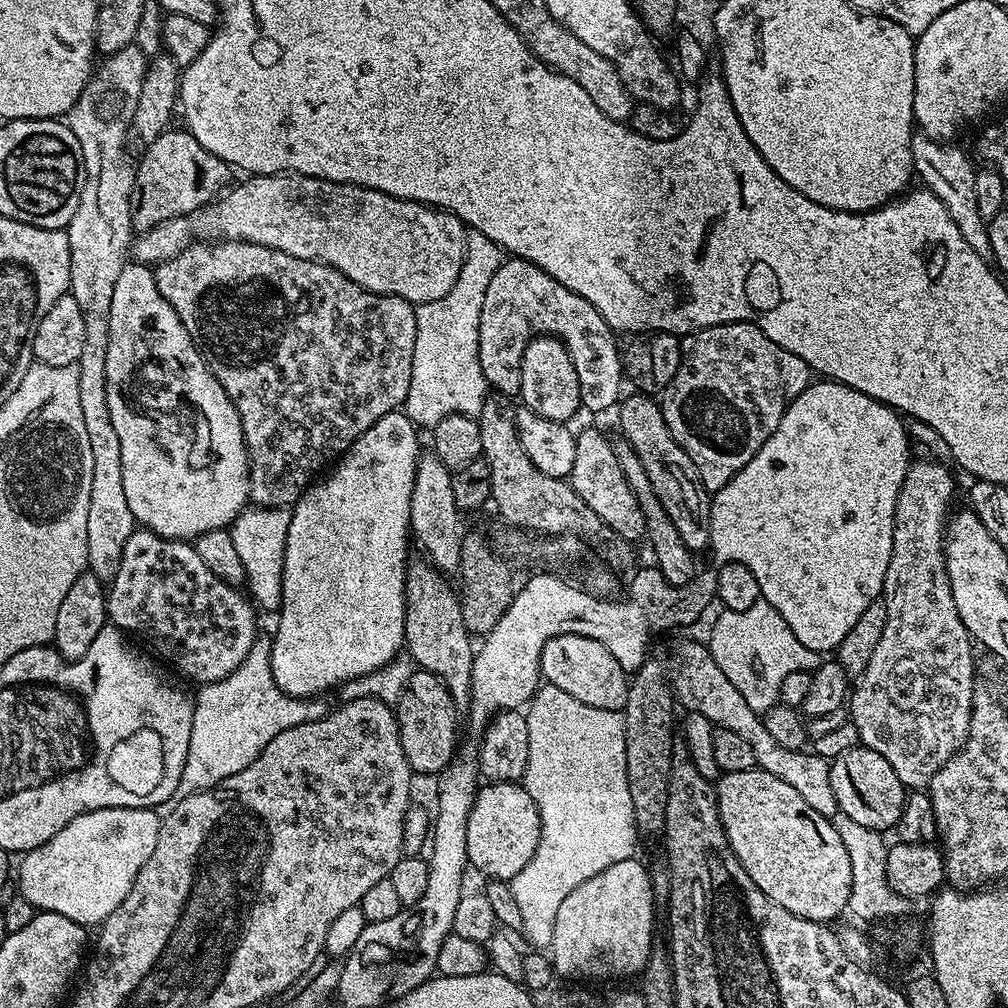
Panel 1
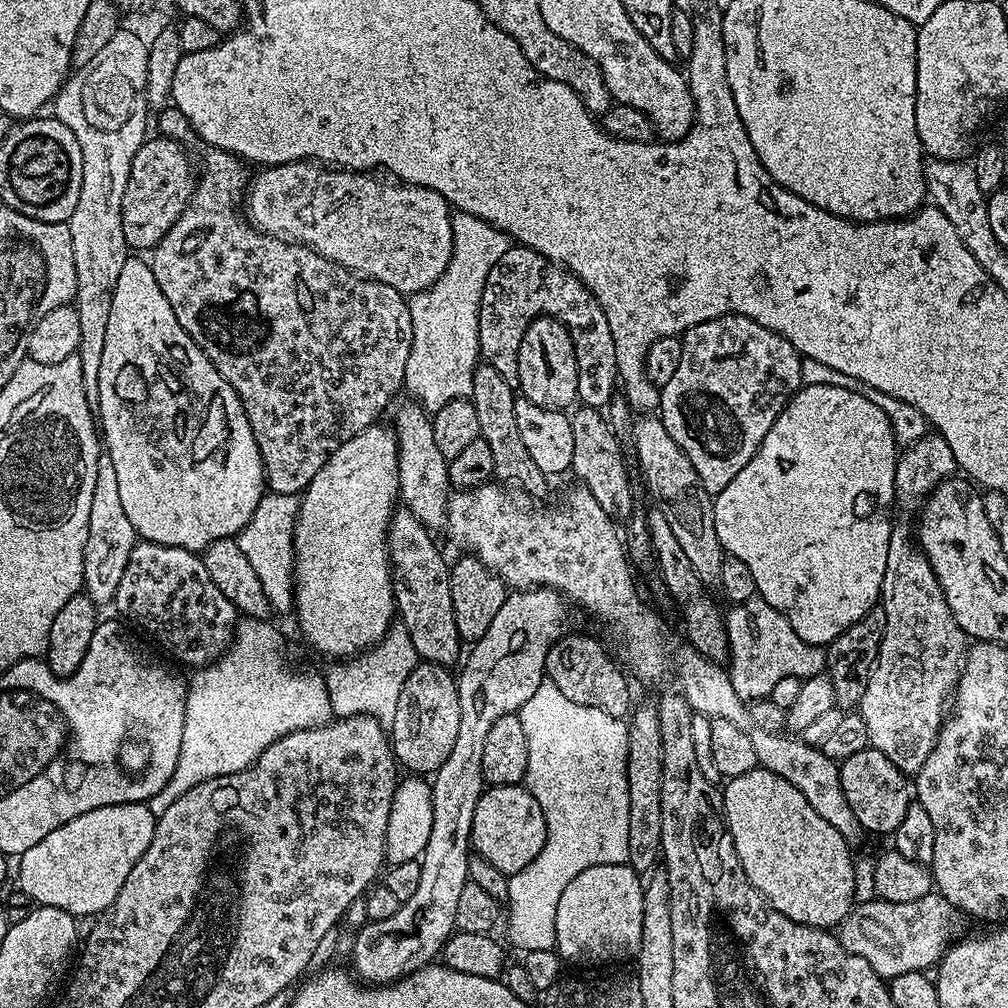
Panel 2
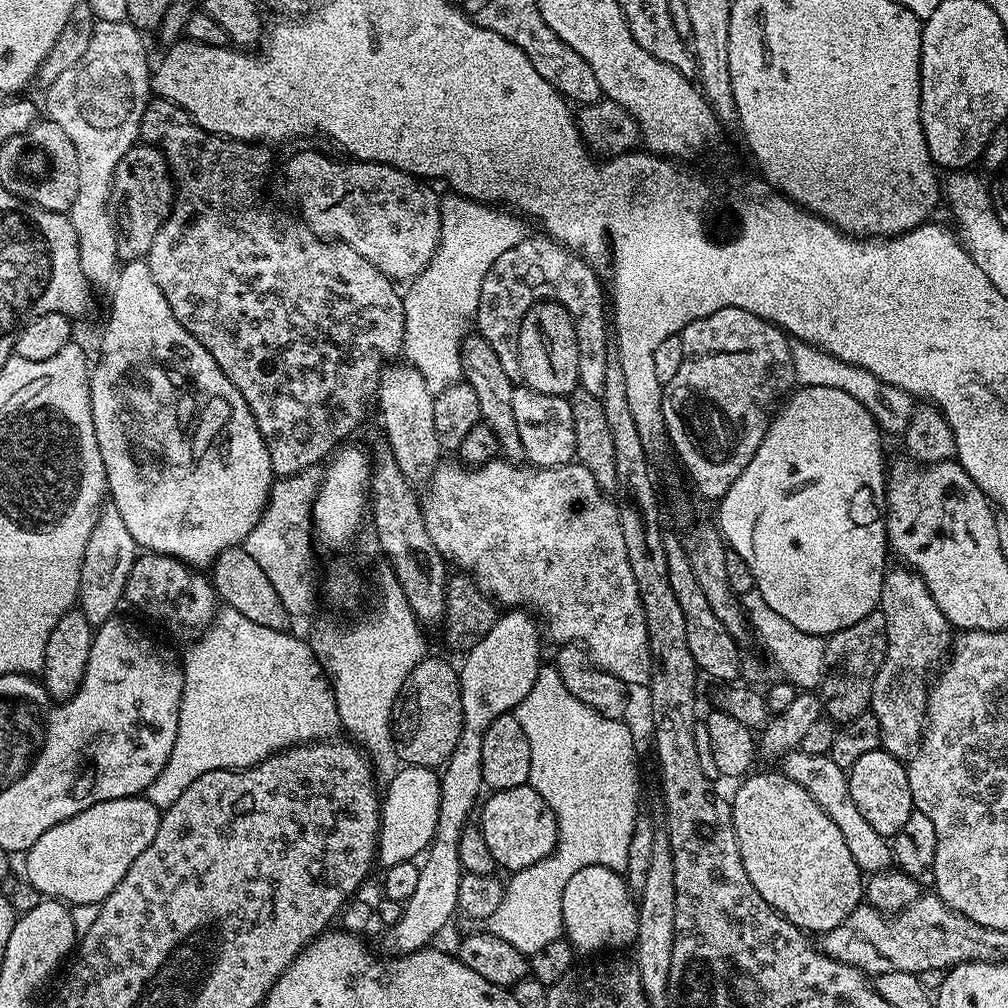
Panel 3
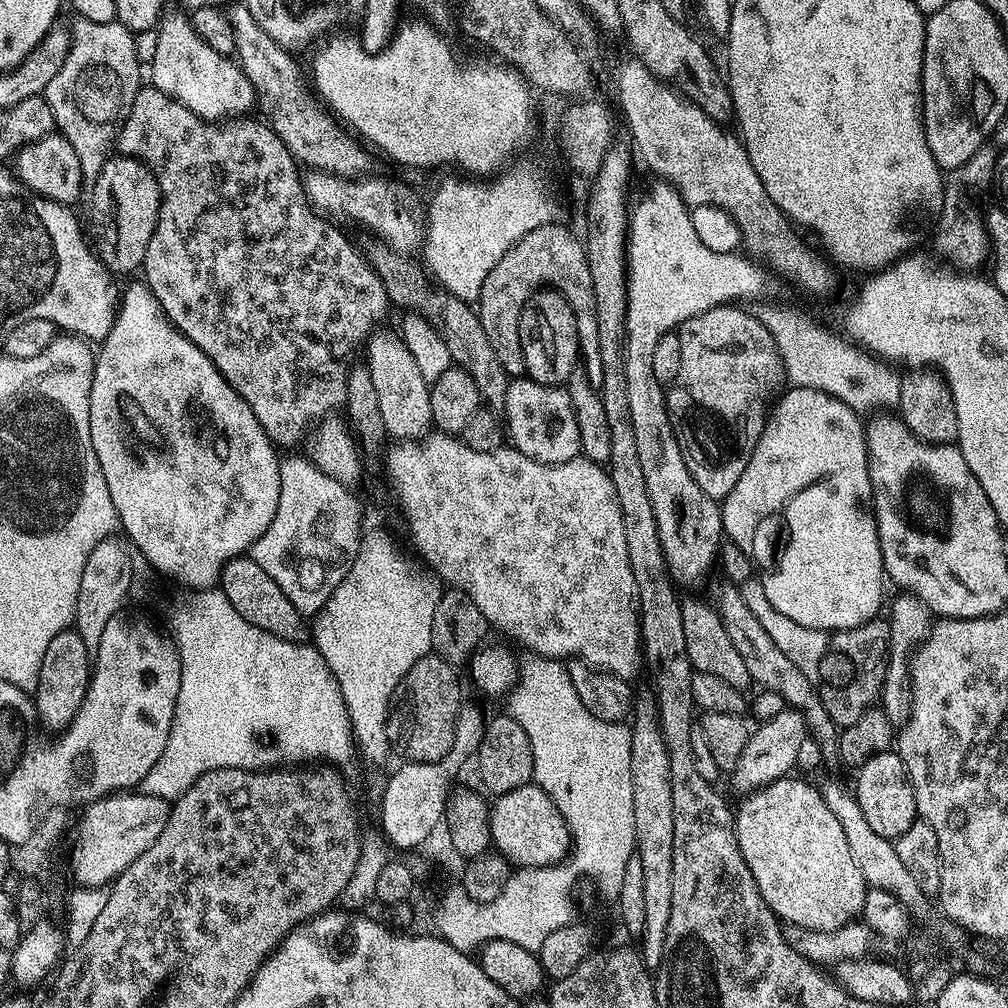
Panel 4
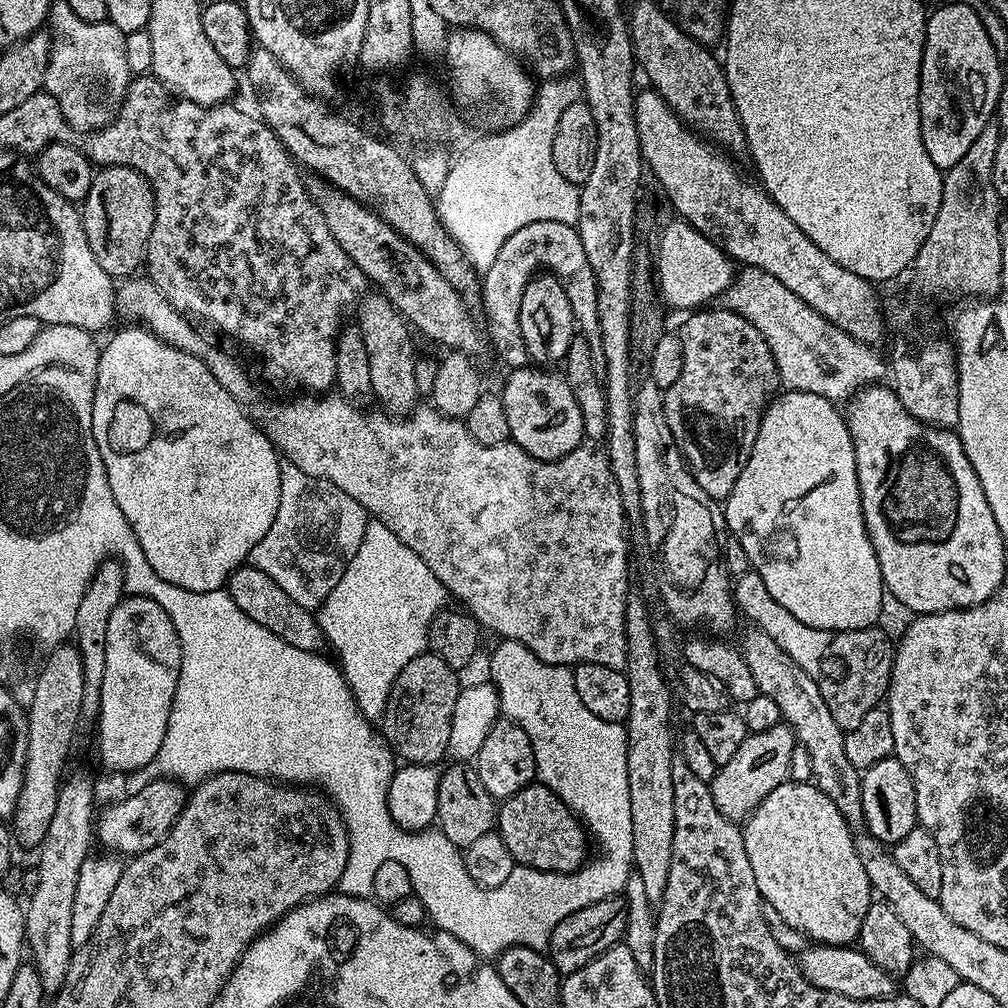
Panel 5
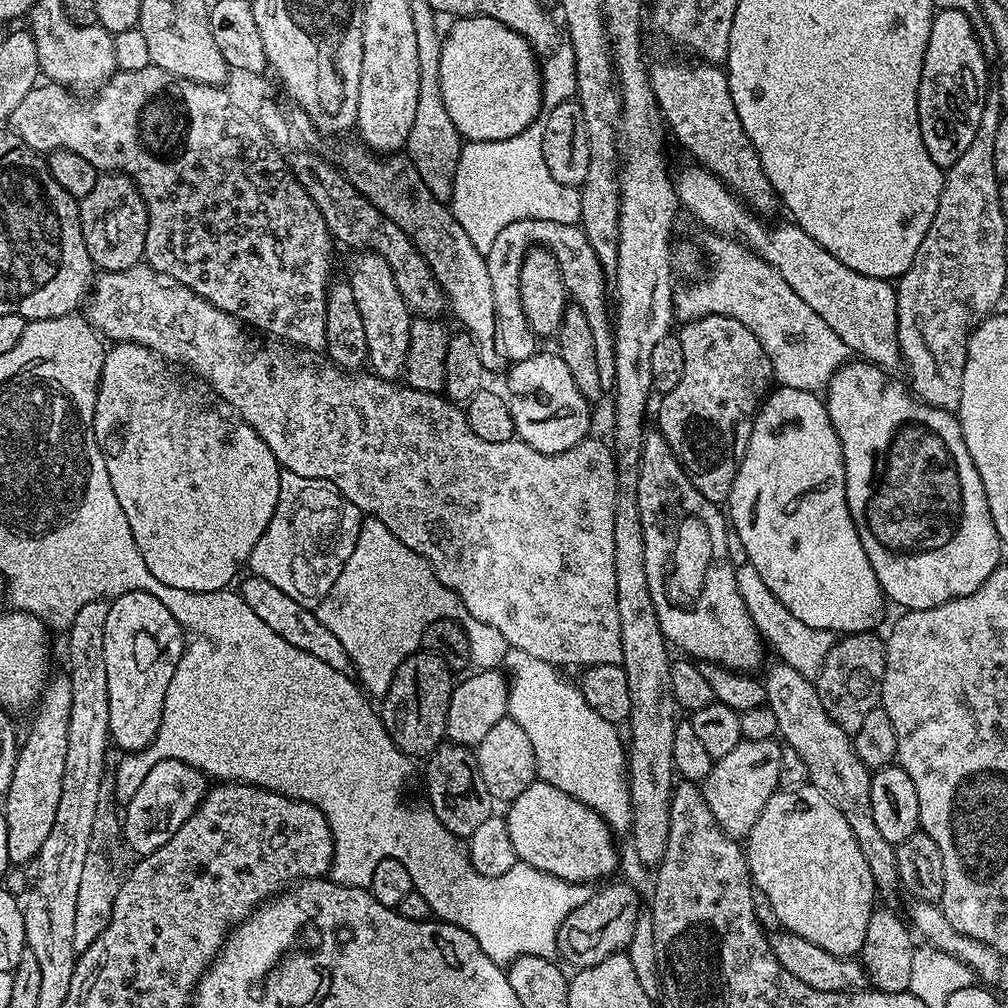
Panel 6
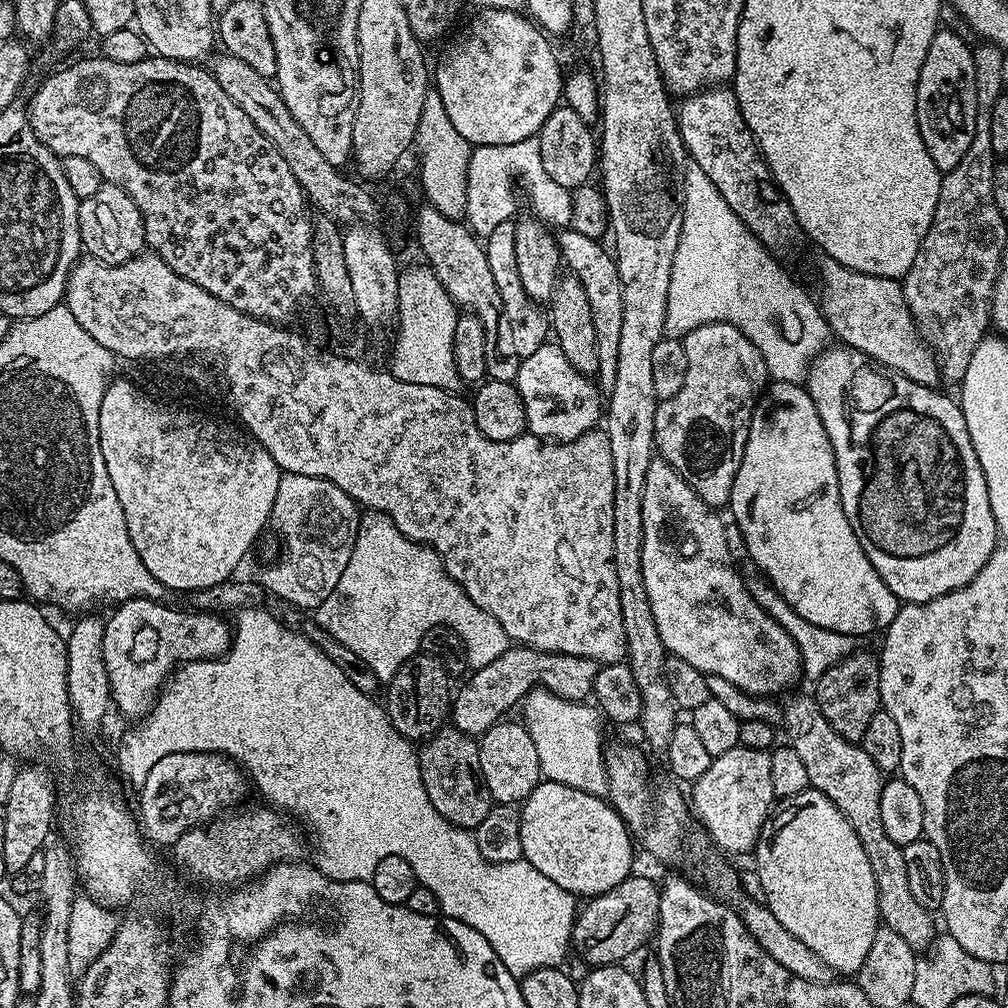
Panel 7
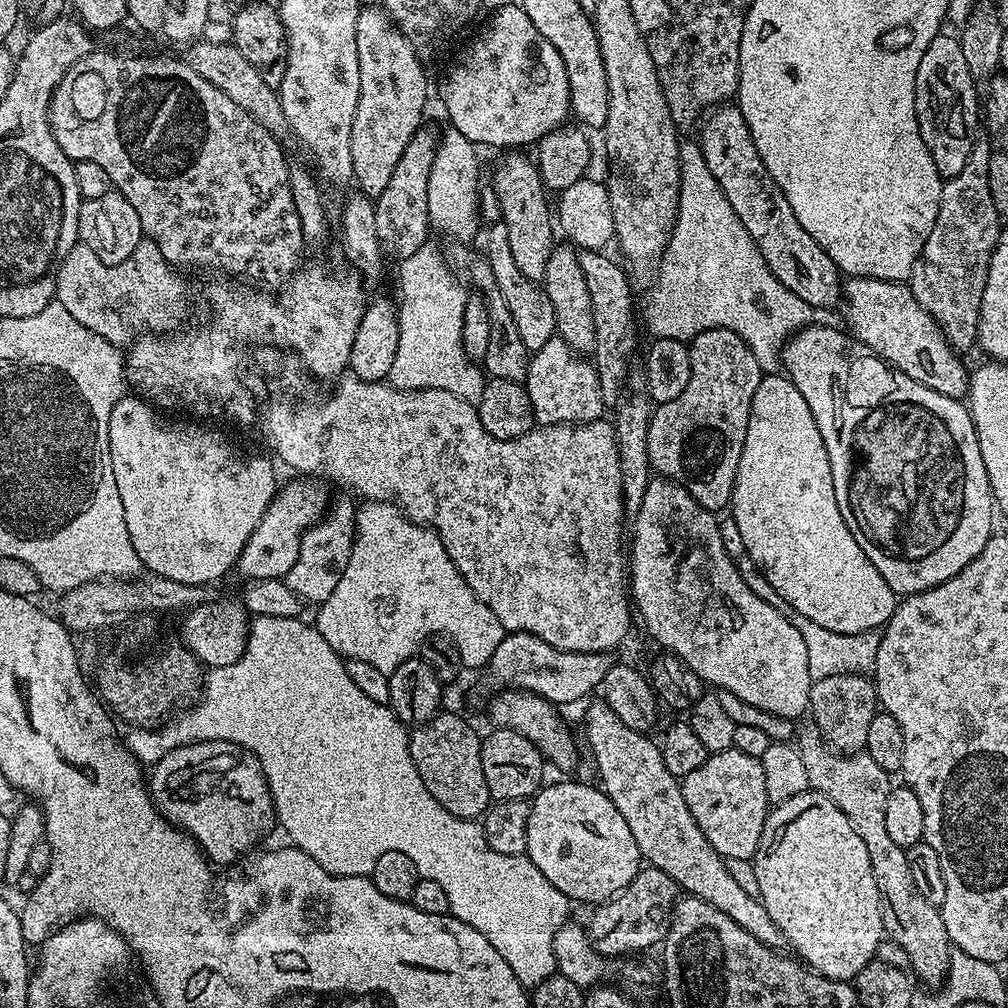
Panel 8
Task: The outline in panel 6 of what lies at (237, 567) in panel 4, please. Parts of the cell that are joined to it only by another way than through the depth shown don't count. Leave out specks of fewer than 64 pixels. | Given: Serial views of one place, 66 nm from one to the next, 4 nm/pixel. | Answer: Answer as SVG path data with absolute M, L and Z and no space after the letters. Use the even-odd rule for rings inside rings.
M245 575L239 584L238 591L246 606L250 606L250 610L254 610L254 614L258 614L258 618L262 618L262 622L266 622L266 626L270 626L270 630L278 634L278 638L286 638L290 646L298 646L298 650L314 654L314 658L326 662L326 666L334 666L334 670L346 673L353 671L352 659L348 657L346 650L342 650L342 642L338 642L338 638L334 638L334 634L330 634L330 630L322 626L313 609L294 602L294 598L282 594L282 590L274 586L274 582L266 582L266 578L261 576Z

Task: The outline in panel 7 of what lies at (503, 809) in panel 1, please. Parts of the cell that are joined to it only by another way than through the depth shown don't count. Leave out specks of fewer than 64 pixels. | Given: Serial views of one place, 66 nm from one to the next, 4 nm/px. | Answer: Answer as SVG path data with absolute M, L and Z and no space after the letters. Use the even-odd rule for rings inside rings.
M544 780L524 799L520 808L520 837L523 859L577 898L614 890L634 872L634 841L624 819L605 797L562 782Z

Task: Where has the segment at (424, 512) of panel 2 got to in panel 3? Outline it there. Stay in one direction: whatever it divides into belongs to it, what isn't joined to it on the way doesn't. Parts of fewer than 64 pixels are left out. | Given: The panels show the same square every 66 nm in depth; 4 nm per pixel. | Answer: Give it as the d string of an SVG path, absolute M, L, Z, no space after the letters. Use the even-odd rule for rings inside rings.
M392 362L380 374L380 420L390 446L394 450L394 458L402 474L409 482L432 479L432 472L441 463L442 449L438 442L438 434L434 430L434 393L422 382L422 376L407 362Z

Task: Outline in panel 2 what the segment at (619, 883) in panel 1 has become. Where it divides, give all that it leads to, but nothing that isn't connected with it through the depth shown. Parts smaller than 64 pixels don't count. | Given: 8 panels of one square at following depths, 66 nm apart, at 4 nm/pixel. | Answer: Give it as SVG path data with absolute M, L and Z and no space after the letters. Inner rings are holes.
M599 864L570 880L555 910L555 951L565 962L602 964L628 959L639 952L642 940L644 882L628 864Z

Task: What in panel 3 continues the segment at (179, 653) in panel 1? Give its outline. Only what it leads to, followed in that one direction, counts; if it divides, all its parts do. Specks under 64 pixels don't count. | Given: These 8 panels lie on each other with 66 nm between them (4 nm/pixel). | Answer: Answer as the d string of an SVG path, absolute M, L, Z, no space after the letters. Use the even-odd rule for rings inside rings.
M145 551L137 555L126 582L124 600L145 612L156 624L168 632L191 642L212 624L218 611L218 597L212 581L203 571L194 569L172 556Z

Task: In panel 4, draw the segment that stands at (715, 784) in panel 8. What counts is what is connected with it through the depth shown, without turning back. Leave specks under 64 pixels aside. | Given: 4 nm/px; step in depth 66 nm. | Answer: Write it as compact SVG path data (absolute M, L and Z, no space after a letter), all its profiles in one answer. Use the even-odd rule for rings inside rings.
M785 707L778 718L757 723L746 742L746 750L742 750L742 758L738 758L738 766L730 773L733 790L739 794L757 792L767 784L785 779L791 773L788 771L796 768L798 749L809 736L809 730L804 725L804 715L795 708Z

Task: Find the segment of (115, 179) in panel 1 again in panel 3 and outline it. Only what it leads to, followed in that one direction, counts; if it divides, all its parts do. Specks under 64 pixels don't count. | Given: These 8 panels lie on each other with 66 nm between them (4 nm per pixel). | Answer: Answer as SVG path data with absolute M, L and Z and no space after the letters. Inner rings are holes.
M100 22L93 27L90 46L83 60L77 67L58 74L53 84L47 85L44 96L44 108L47 119L52 120L74 142L74 154L78 154L78 198L74 198L74 206L70 219L74 226L74 234L78 234L78 256L82 262L82 272L86 274L88 283L93 286L116 283L116 273L122 261L118 254L116 241L116 222L110 211L112 198L112 179L118 162L140 140L140 123L142 114L150 103L150 67L148 68L148 52L144 49L141 29L127 22ZM111 504L101 507L94 530L90 530L90 542L86 542L86 554L80 567L79 611L86 614L86 622L93 626L105 624L117 615L116 607L124 600L126 582L138 555L138 546L130 538L130 529L122 522L122 514Z

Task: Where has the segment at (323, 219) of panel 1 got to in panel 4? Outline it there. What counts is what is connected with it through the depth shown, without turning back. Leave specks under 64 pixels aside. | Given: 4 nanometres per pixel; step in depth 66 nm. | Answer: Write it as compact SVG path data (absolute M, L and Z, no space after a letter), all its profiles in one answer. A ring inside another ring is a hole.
M312 170L303 177L302 183L304 192L308 196L308 203L329 221L349 220L350 223L373 232L377 236L373 237L381 245L391 248L394 252L419 253L426 240L425 205L422 200L420 204L414 189L407 188L396 180L387 180L384 176L376 175L368 174L363 178L349 178Z

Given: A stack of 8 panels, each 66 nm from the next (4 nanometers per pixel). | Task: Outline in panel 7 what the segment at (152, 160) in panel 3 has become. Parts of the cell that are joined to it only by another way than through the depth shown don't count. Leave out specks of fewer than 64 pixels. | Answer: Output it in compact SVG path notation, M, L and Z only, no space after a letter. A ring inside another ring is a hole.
M101 183L100 189L90 194L90 198L80 200L78 226L83 251L103 264L121 264L145 251L142 214L138 206L134 206L134 198L116 184Z

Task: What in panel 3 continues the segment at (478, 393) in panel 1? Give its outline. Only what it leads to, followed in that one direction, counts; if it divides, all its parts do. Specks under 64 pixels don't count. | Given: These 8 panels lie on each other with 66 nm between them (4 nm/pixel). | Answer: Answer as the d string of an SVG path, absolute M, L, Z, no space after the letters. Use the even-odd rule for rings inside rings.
M455 194L445 195L440 202L440 245L436 247L434 258L430 258L430 262L426 266L426 270L422 275L417 276L415 280L407 285L406 291L403 293L404 297L404 347L402 349L402 356L407 363L411 364L412 368L422 376L422 382L426 382L428 389L432 393L446 390L452 384L461 383L464 371L462 370L462 346L464 340L470 335L470 329L474 324L474 317L478 310L478 298L482 294L482 282L486 278L486 274L490 270L490 266L494 266L494 262L498 262L498 258L502 258L502 254L506 254L506 250L514 250L514 246L518 246L518 242L522 242L526 235L524 229L525 221L519 215L513 214L511 211L505 210L500 206L493 206L490 204L481 204L478 200L468 200L465 196L458 196Z

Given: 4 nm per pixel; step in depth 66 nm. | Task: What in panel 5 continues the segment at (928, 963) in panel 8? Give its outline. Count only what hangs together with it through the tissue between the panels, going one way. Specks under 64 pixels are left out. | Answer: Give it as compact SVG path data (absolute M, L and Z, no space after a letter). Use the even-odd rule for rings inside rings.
M755 626L749 629L744 641L738 644L738 651L746 666L750 666L750 674L754 674L754 682L758 682L760 687L760 695L771 698L776 703L781 721L792 729L797 745L806 750L816 787L828 795L834 806L838 806L842 818L849 826L863 825L864 811L860 789L862 772L846 758L846 749L843 746L845 729L840 728L838 722L834 722L829 708L826 707L826 698L822 698L817 677L806 674L806 670L802 670L802 666L798 666L798 662L794 662L790 654L786 654L786 650L782 650L782 646L778 646L778 642L770 638L770 634Z

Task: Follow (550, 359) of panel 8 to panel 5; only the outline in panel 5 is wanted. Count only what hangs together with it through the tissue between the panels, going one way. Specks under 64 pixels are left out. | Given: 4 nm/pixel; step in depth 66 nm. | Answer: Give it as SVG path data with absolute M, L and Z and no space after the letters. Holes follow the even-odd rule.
M525 366L513 368L507 375L502 399L506 406L506 422L510 422L511 443L539 460L557 460L581 447L585 439L582 410L578 410L568 381L559 371Z

